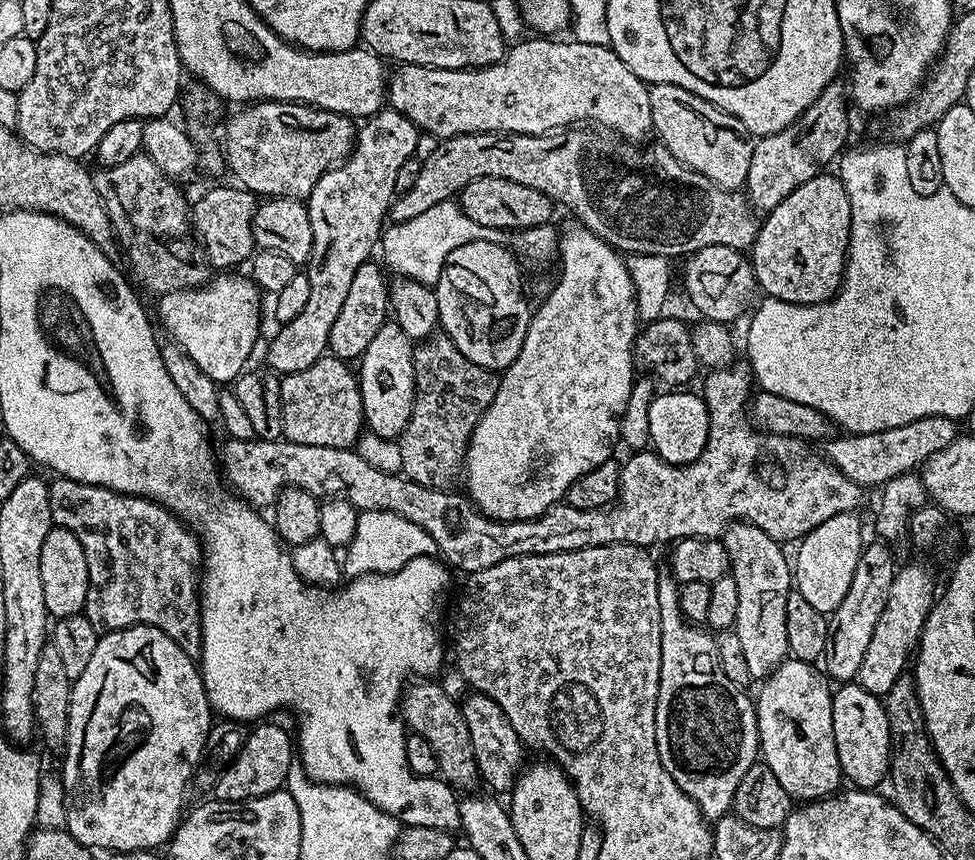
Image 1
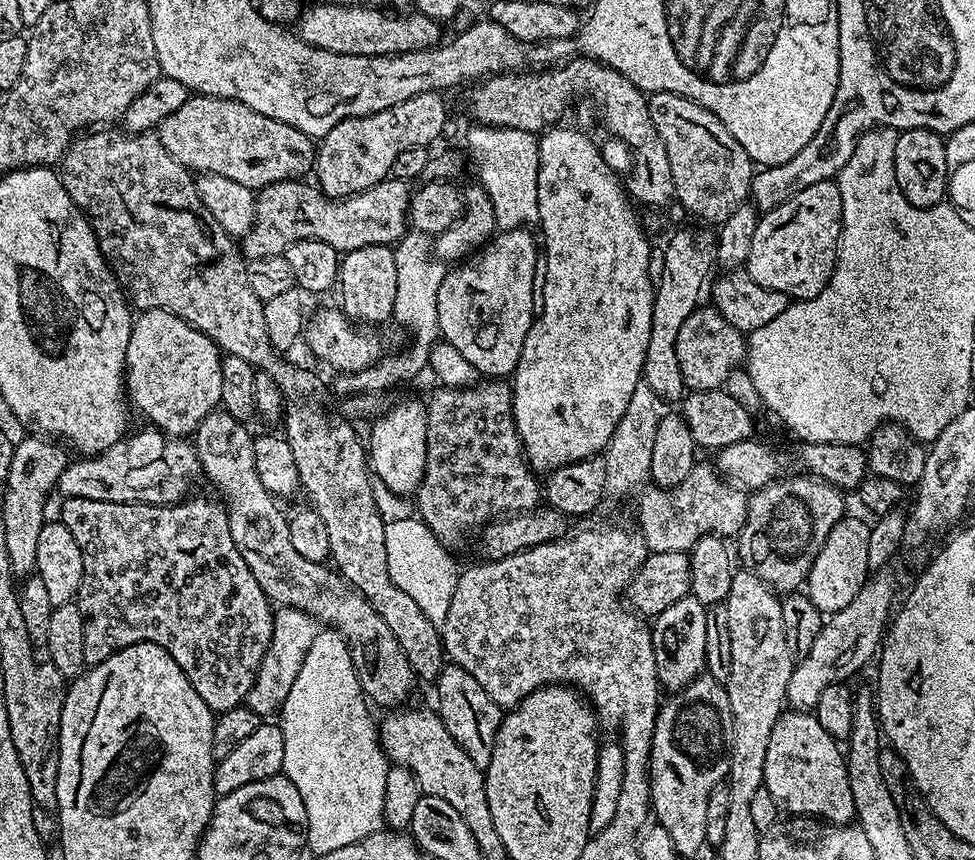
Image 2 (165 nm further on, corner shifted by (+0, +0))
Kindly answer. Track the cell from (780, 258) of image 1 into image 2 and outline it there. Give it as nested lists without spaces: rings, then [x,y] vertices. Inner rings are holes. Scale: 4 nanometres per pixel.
[[[835,179],[814,182],[806,190],[798,190],[794,198],[757,219],[746,265],[748,276],[758,286],[778,290],[793,301],[814,298],[832,277],[841,226],[842,194]]]

